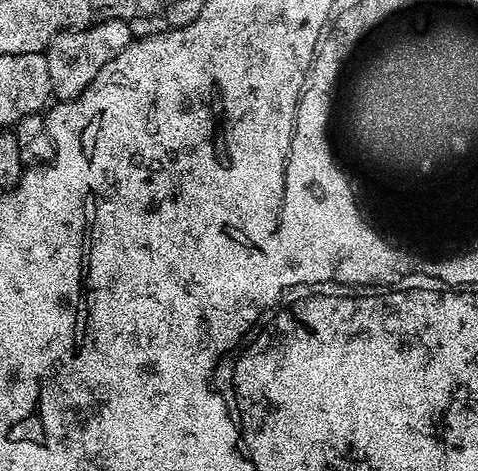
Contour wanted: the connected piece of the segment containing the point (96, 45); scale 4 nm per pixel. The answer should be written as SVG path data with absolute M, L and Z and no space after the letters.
M110 19L104 23L94 23L91 27L80 27L59 32L46 49L49 77L54 98L59 101L75 99L86 89L131 42L132 24L126 19Z

